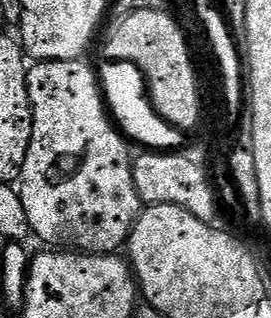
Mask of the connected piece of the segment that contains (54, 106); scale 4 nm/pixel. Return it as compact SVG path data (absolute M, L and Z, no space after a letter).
M52 59L36 62L27 73L27 92L31 102L31 140L27 146L27 156L17 176L17 190L25 205L25 213L34 238L44 239L47 245L54 245L59 249L74 249L79 253L105 255L118 252L120 250L118 247L122 248L129 238L129 224L136 218L137 211L131 208L131 202L136 202L137 196L134 181L130 177L119 179L118 173L115 172L115 166L118 165L119 159L113 152L90 151L90 147L95 147L98 143L106 141L107 135L103 130L107 127L107 119L109 120L109 111L104 103L105 95L101 90L96 68L92 64L90 67L83 59Z

